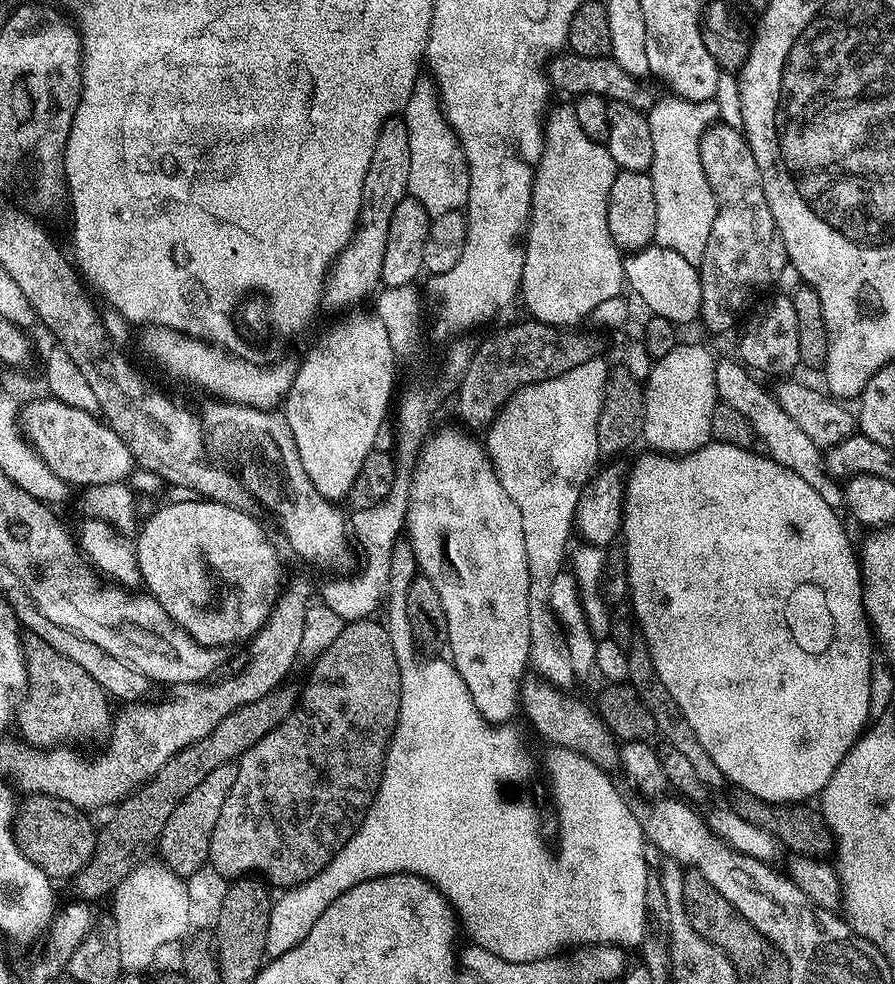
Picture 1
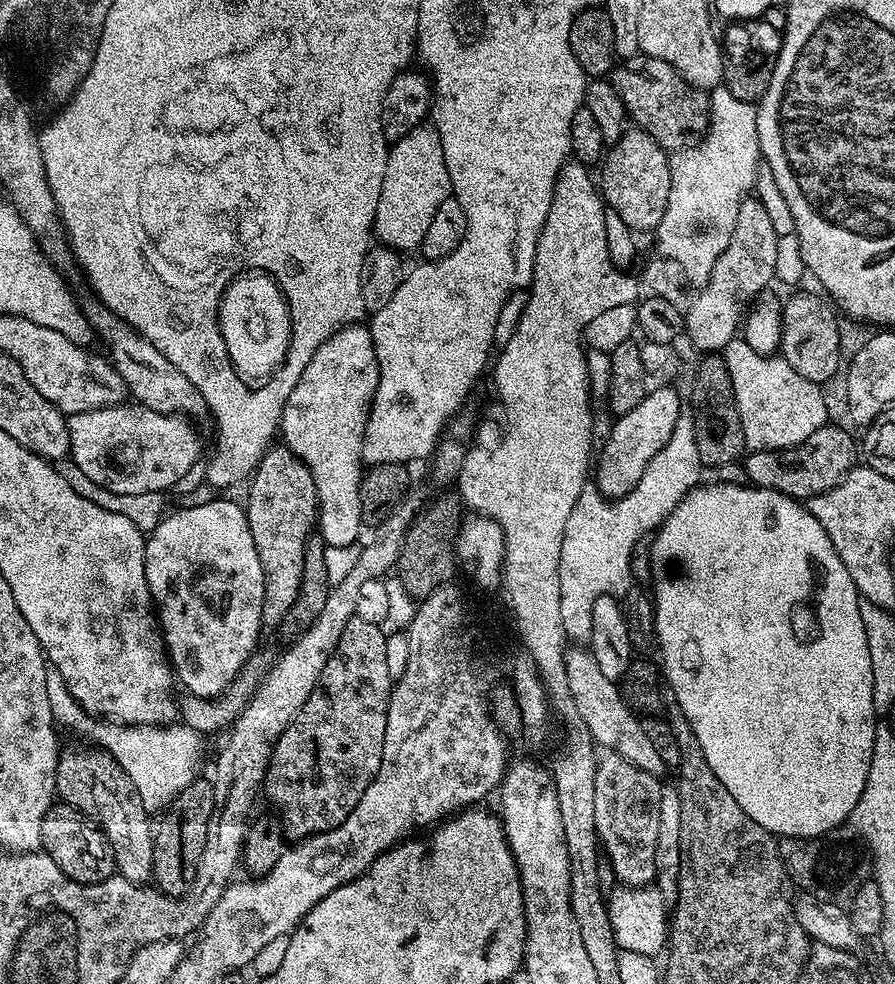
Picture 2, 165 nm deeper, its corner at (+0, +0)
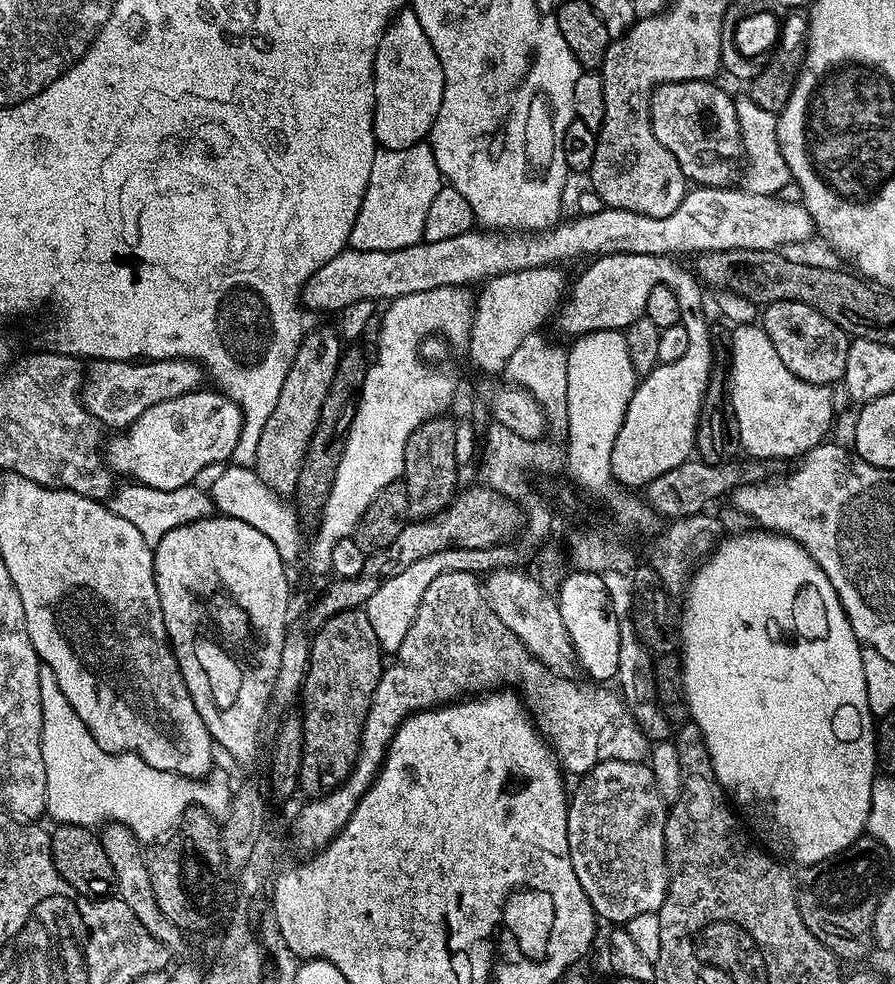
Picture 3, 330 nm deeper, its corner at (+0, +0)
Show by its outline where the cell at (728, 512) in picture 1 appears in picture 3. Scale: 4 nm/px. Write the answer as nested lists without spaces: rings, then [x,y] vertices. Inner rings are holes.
[[[752,531],[756,532],[725,535],[699,563],[683,593],[684,613],[681,611],[678,616],[678,648],[684,661],[684,693],[688,715],[691,723],[702,730],[716,780],[738,808],[740,803],[739,811],[748,815],[746,824],[755,839],[769,853],[785,861],[793,860],[796,866],[817,864],[846,851],[855,840],[865,835],[868,826],[872,784],[878,775],[878,765],[876,724],[866,698],[866,674],[862,674],[862,645],[842,610],[842,602],[838,602],[834,586],[830,586],[830,578],[822,574],[822,568],[818,562],[814,562],[814,558],[810,558],[804,545],[788,536],[779,536],[776,532]]]

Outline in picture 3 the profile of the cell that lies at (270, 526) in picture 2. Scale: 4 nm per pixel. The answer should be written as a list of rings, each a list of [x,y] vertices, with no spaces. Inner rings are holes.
[[[335,327],[316,328],[313,332],[311,329],[298,346],[294,362],[290,362],[290,374],[286,374],[286,382],[278,393],[278,406],[262,429],[255,464],[256,473],[258,478],[262,478],[262,482],[266,482],[266,486],[270,486],[272,492],[282,497],[291,497],[298,486],[298,474],[301,473],[307,447],[310,446],[318,426],[322,404],[334,382],[341,353],[342,341]]]

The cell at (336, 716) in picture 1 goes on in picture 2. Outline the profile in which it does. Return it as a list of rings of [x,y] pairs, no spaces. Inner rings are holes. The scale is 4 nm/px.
[[[358,614],[346,622],[338,646],[326,662],[326,670],[318,678],[318,686],[306,698],[300,713],[290,722],[281,736],[275,737],[271,759],[262,783],[262,792],[274,807],[280,808],[278,815],[283,823],[285,833],[293,841],[299,842],[313,834],[322,834],[334,830],[358,806],[366,786],[374,782],[378,766],[382,766],[382,754],[386,742],[386,714],[392,697],[394,677],[386,663],[386,642],[388,636],[379,623],[363,620]]]

